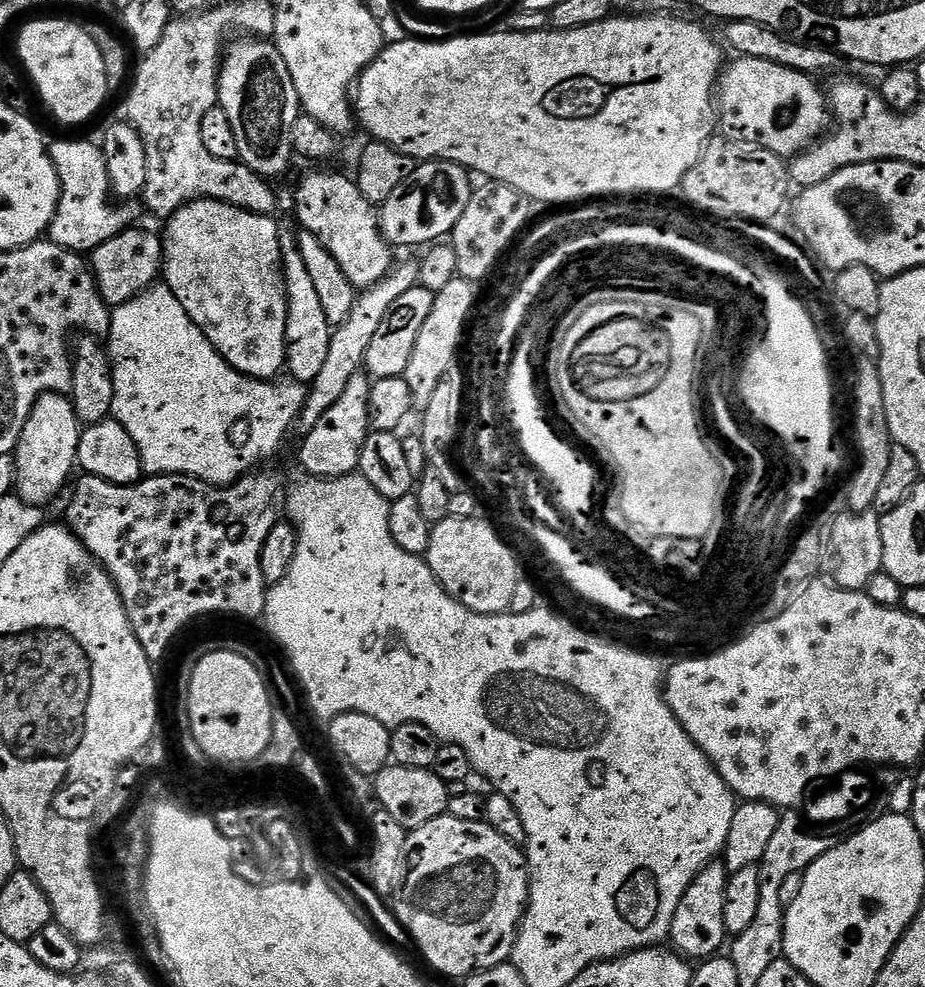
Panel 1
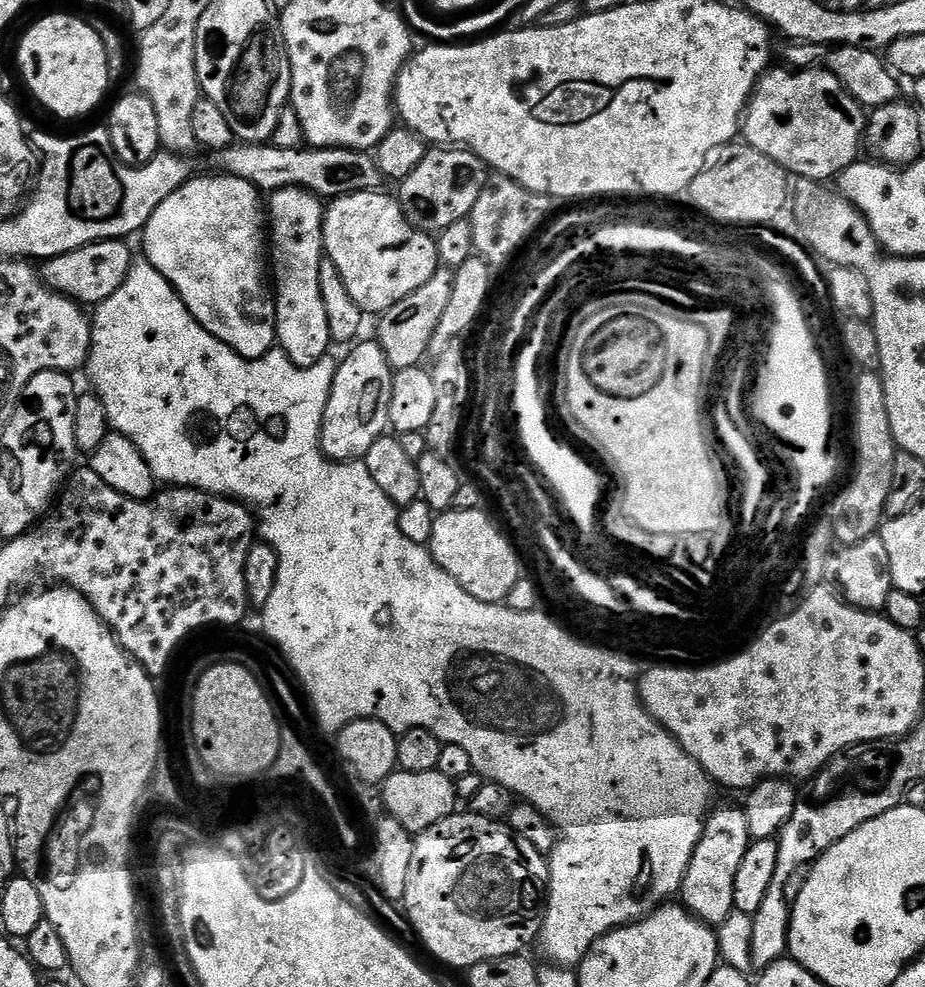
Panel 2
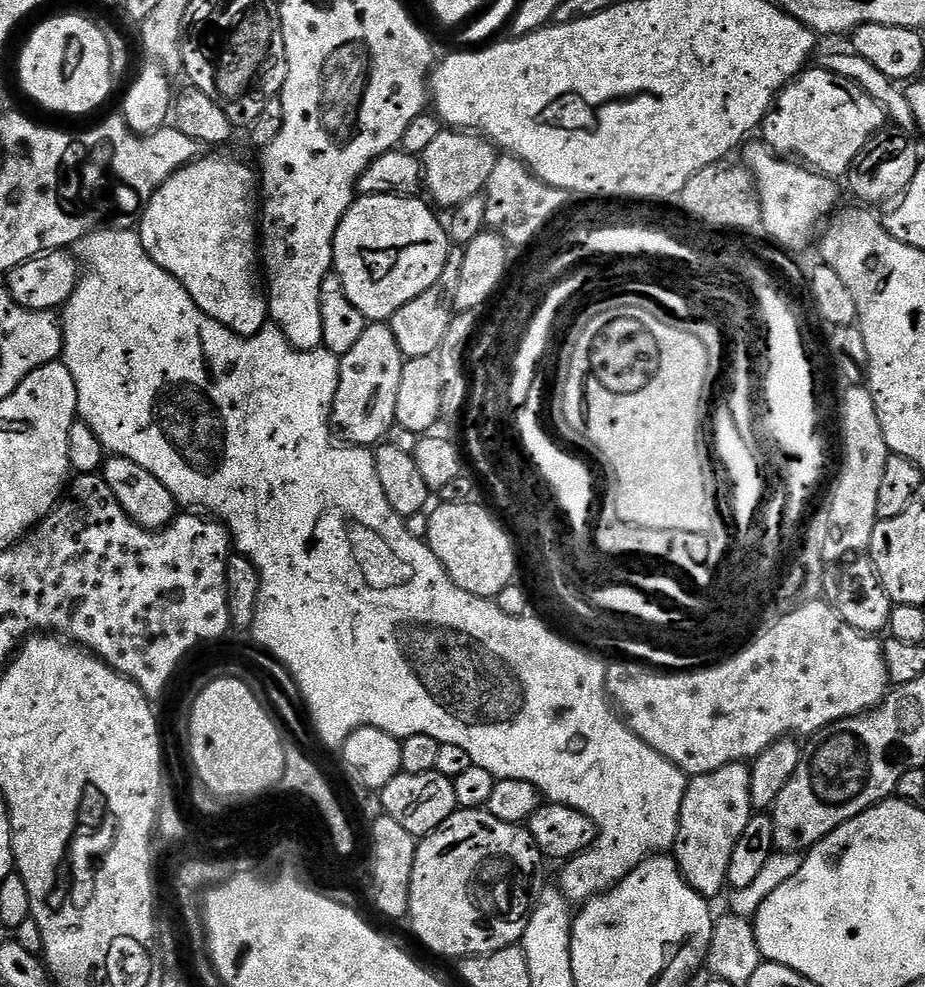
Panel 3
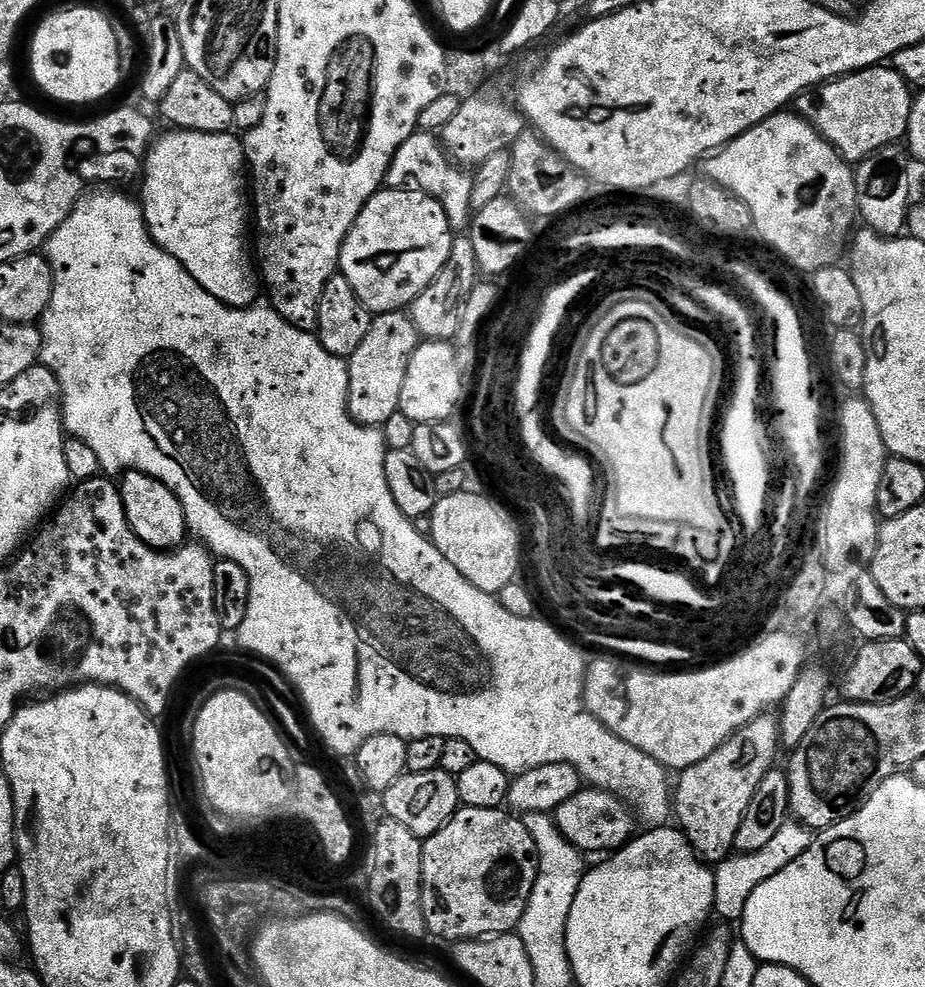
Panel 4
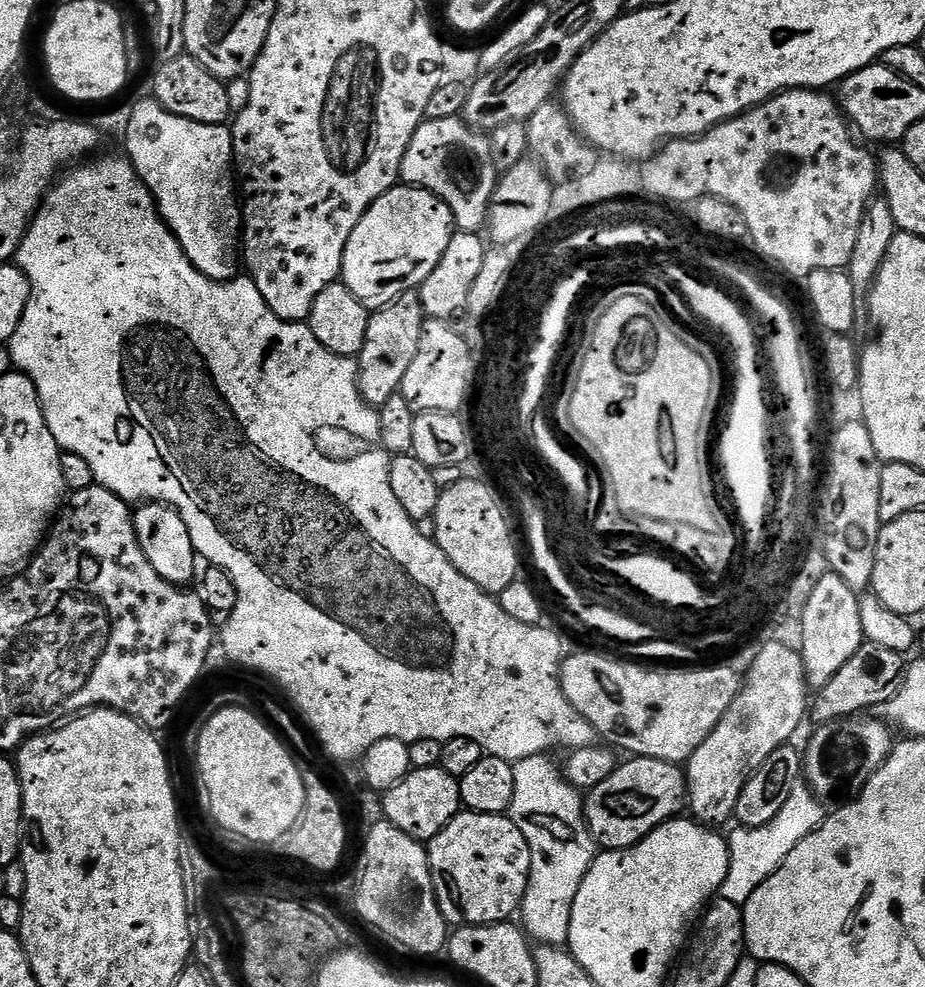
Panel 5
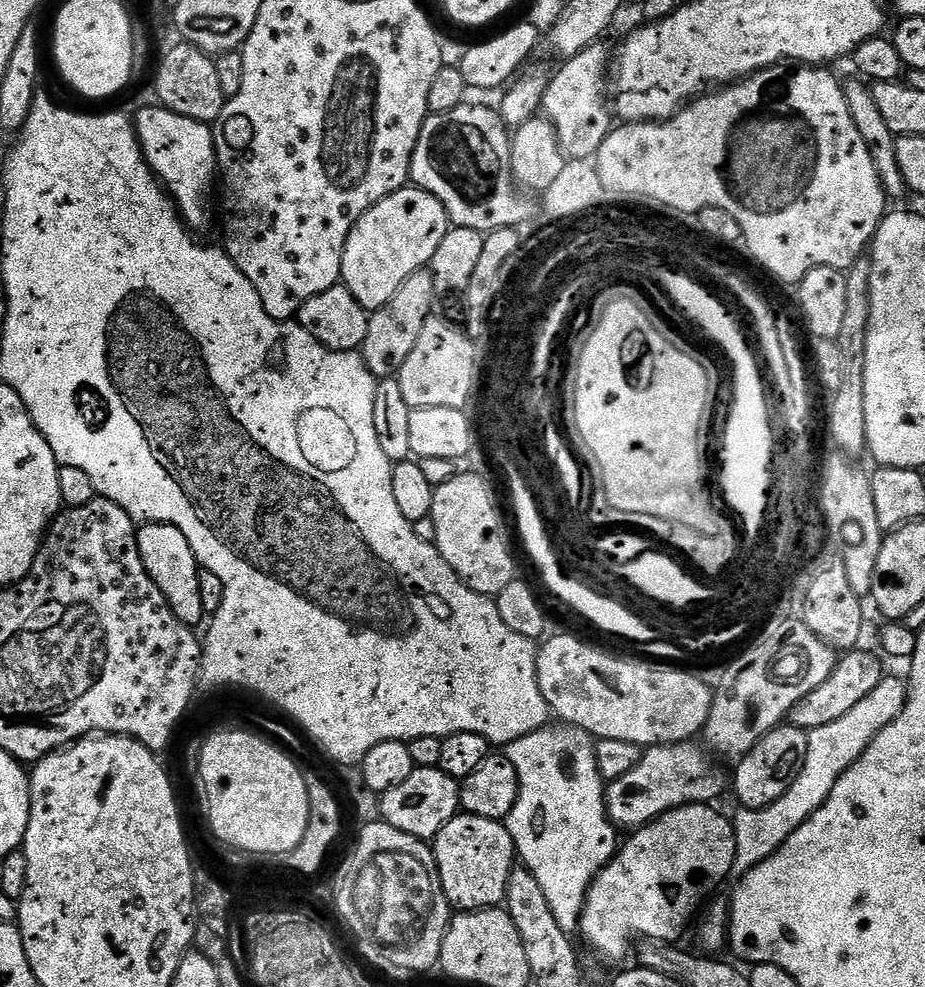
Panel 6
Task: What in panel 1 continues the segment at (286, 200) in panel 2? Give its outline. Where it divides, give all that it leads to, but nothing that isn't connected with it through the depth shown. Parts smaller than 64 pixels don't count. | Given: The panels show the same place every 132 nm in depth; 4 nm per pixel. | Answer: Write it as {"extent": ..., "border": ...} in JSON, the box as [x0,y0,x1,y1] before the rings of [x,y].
{"extent":[280,231,333,386],"border":[[[281,231],[280,251],[284,253],[284,278],[288,282],[288,317],[286,318],[286,372],[291,379],[305,386],[311,385],[314,378],[322,370],[326,362],[326,354],[330,351],[330,338],[333,325],[326,322],[326,313],[322,310],[322,302],[318,299],[314,281],[306,271],[306,262],[302,262],[302,254],[298,247],[298,236],[294,231]]]}

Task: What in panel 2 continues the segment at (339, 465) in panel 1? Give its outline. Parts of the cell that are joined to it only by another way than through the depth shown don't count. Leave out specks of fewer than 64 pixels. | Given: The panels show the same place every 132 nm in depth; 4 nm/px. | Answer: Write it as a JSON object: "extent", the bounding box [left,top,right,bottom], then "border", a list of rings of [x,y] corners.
{"extent":[320,338,394,462],"border":[[[374,338],[363,340],[353,343],[347,349],[348,357],[337,363],[330,398],[326,402],[326,414],[322,418],[320,448],[333,462],[363,461],[370,446],[374,446],[374,442],[378,442],[378,438],[385,435],[390,428],[388,419],[390,418],[390,394],[392,393],[394,370],[377,340]]]}

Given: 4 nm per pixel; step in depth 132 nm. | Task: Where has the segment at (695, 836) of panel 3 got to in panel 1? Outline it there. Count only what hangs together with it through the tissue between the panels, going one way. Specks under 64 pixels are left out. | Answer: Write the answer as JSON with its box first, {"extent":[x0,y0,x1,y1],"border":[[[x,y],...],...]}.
{"extent":[668,863,729,962],"border":[[[723,863],[707,864],[698,874],[698,878],[690,882],[686,894],[682,894],[682,902],[678,902],[678,910],[674,910],[674,922],[668,931],[670,944],[679,955],[689,961],[703,962],[715,957],[724,940],[726,944],[728,931],[726,918],[722,918],[722,910],[726,910],[726,886],[729,875]]]}

